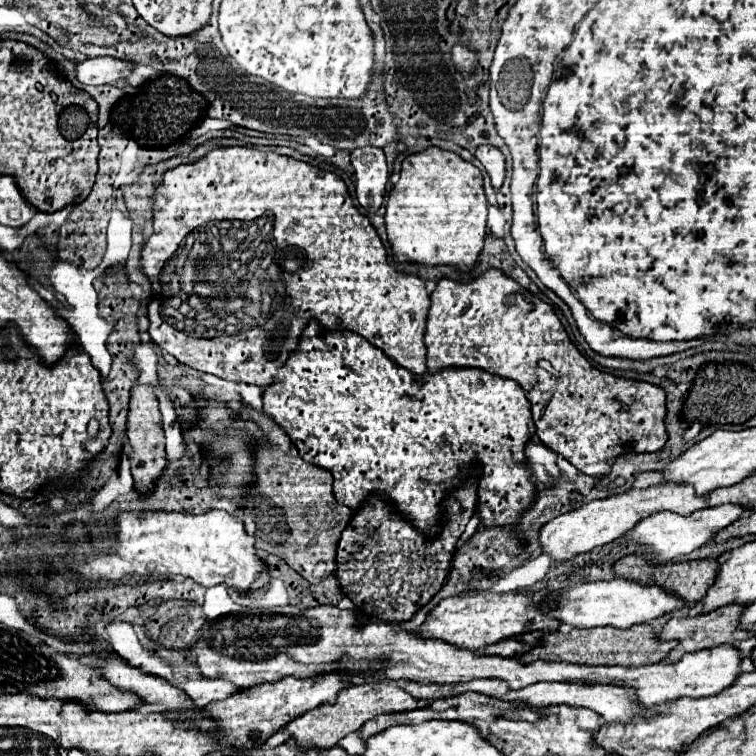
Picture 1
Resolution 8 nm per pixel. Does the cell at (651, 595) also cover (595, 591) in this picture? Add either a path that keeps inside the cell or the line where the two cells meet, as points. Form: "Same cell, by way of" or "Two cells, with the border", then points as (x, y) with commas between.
Same cell, by way of (623, 594)

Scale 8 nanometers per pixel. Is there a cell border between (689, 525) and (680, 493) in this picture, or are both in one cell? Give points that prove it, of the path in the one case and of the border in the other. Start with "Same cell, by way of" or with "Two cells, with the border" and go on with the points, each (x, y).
Two cells, with the border (623, 539), (630, 530), (634, 529), (638, 522), (641, 522), (648, 516), (652, 516), (652, 514), (670, 511), (685, 516), (709, 507)

